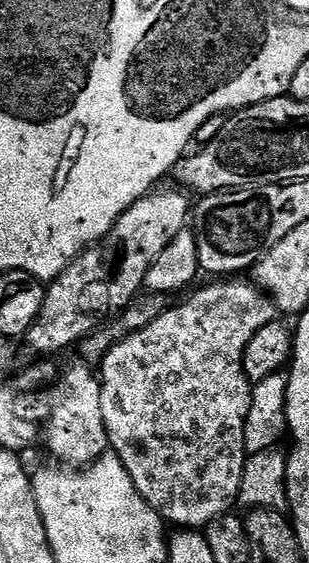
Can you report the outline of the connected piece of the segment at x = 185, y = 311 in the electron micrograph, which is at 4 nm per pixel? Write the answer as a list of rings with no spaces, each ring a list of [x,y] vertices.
[[[227,279],[224,285],[209,285],[201,290],[196,297],[180,303],[176,309],[164,308],[163,312],[151,325],[139,329],[136,333],[126,334],[107,352],[101,362],[101,415],[105,415],[105,431],[110,452],[115,453],[121,463],[125,463],[125,471],[133,479],[139,494],[153,507],[153,511],[163,518],[164,522],[175,524],[187,531],[199,531],[213,519],[230,514],[234,505],[239,501],[239,488],[243,472],[247,466],[249,456],[245,447],[245,423],[249,419],[249,407],[251,406],[251,390],[253,383],[245,375],[243,370],[243,356],[245,347],[249,347],[249,339],[257,335],[270,321],[276,320],[277,308],[275,302],[254,284],[245,285],[241,279]]]

